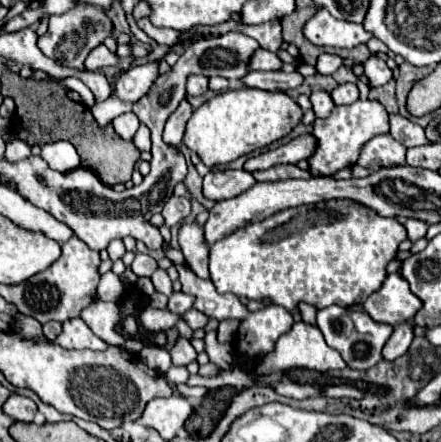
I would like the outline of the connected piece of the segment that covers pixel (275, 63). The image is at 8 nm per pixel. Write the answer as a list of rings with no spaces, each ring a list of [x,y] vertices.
[[[257,49],[249,67],[255,71],[279,71],[283,67],[283,61],[277,57],[277,53],[271,53],[267,49]]]

